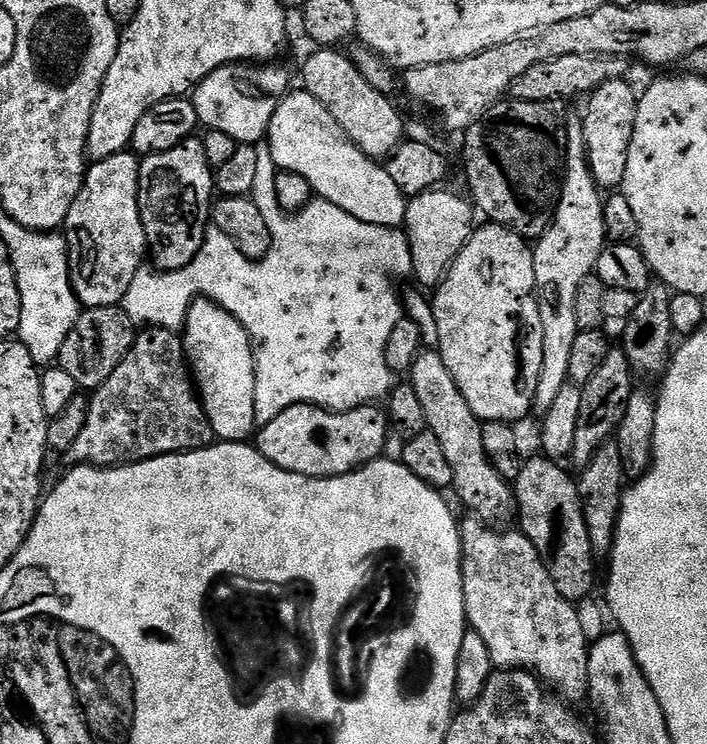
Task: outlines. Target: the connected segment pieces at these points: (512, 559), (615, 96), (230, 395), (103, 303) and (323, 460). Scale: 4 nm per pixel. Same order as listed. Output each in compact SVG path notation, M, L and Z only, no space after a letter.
M468 518L460 524L460 565L466 624L486 642L493 665L500 670L531 670L561 701L587 701L590 643L582 634L577 605L558 594L558 586L554 586L538 550L534 550L534 542L519 530L497 530Z
M627 79L607 80L587 97L588 109L584 112L584 145L588 151L588 165L592 176L601 189L616 190L623 185L626 174L626 158L630 142L634 138L636 121L637 89L628 85Z
M197 298L188 311L182 339L194 383L210 418L213 437L220 442L247 441L258 428L254 410L256 355L252 352L248 331L234 314L213 300Z
M125 150L110 158L102 158L85 171L84 185L74 206L70 206L64 235L68 240L71 284L81 307L111 308L123 303L134 275L143 267L147 257L148 239L140 213L140 160L135 152Z
M295 404L282 410L274 422L263 425L255 433L254 447L274 462L274 466L287 472L316 476L319 480L327 476L344 476L385 455L390 425L387 415L378 409L365 406L349 412L330 412L315 404Z

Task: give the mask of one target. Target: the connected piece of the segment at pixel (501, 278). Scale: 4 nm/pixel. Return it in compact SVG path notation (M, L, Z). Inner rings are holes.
M491 222L485 223L483 226L477 227L473 231L472 237L466 242L466 246L462 246L462 250L458 254L458 258L453 262L452 268L448 271L448 275L444 277L441 284L435 289L434 295L431 297L432 310L434 319L438 326L438 351L442 362L446 362L446 370L450 370L450 374L454 374L454 382L458 382L458 390L462 390L462 398L466 398L470 410L484 424L490 422L502 422L513 426L519 425L519 420L524 420L528 415L533 415L536 407L536 395L538 394L538 378L542 374L542 346L544 345L544 335L542 334L542 314L540 313L540 302L536 290L536 275L534 274L534 251L533 245L529 243L525 237L520 236L516 232L512 232L509 228L503 228L500 224Z

